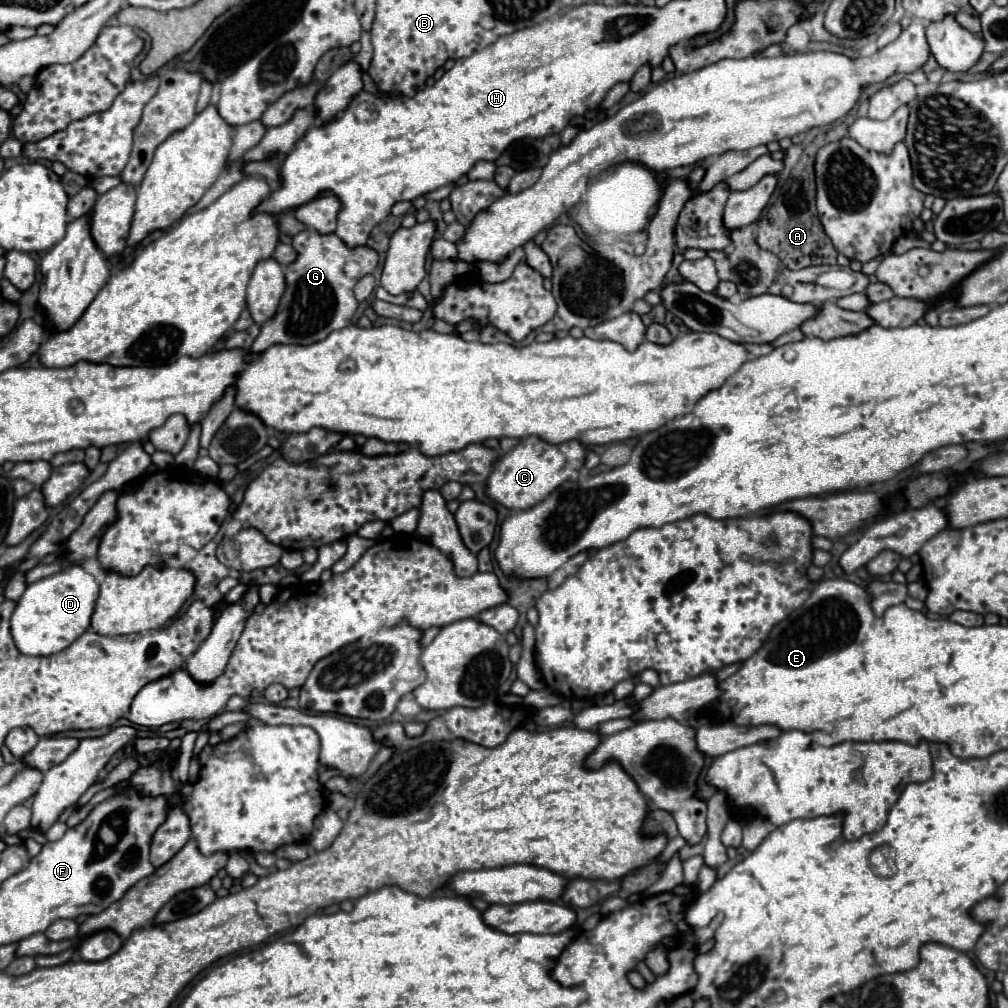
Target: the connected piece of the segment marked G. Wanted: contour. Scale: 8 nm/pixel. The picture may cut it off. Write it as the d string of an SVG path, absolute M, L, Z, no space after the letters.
M313 228L293 236L293 248L299 252L299 256L285 268L287 288L279 310L261 326L261 334L253 342L251 352L261 352L273 344L311 344L323 340L335 330L349 326L359 304L353 296L357 280L349 278L343 268L347 262L357 262L361 266L361 274L365 276L371 274L377 266L375 250L349 250L337 234L319 234Z

